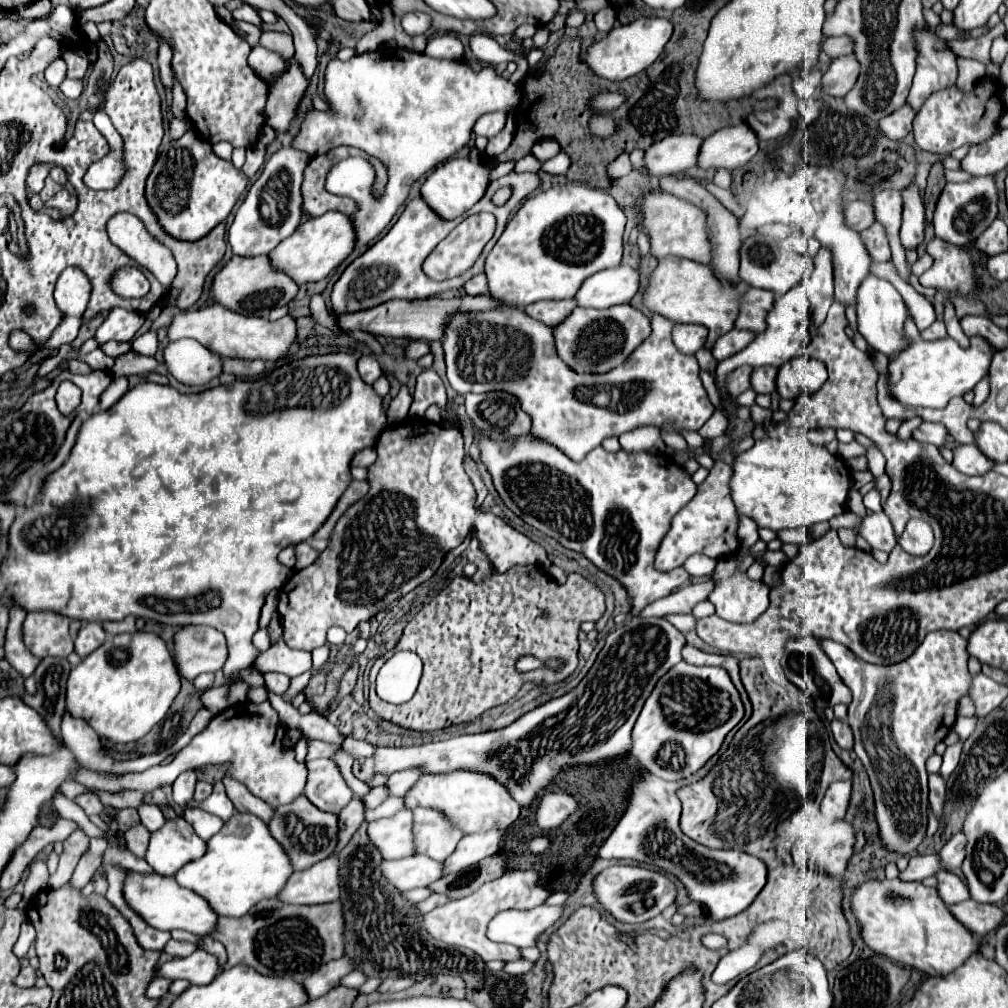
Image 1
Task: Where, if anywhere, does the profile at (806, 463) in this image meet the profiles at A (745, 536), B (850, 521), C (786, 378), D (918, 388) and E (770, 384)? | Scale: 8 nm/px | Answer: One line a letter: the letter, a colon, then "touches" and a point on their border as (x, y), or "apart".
A: touches (750, 517)
B: touches (838, 514)
C: apart
D: apart
E: apart

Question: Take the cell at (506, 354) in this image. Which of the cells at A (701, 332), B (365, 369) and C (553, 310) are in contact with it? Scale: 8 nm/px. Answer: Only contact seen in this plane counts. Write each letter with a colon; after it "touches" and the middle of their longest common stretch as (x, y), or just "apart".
A: touches (676, 345)
B: apart
C: touches (536, 319)

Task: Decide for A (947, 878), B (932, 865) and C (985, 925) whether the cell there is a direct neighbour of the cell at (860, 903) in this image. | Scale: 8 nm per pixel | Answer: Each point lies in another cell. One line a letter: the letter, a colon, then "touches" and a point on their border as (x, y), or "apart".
A: touches (941, 897)
B: touches (908, 881)
C: touches (965, 925)

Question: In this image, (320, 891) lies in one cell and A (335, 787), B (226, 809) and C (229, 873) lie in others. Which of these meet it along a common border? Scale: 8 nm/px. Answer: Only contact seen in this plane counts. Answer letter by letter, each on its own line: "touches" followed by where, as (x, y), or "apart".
A: apart
B: apart
C: touches (286, 884)

